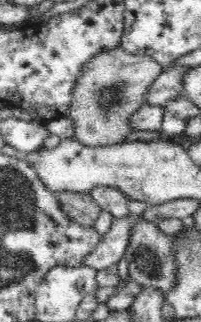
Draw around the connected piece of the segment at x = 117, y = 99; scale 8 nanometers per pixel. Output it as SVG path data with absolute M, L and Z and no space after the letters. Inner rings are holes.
M121 46L112 51L102 51L90 59L78 79L71 111L68 117L75 125L72 139L87 147L106 147L121 144L132 133L130 119L144 104L146 91L164 72L164 67L147 55L134 55Z

